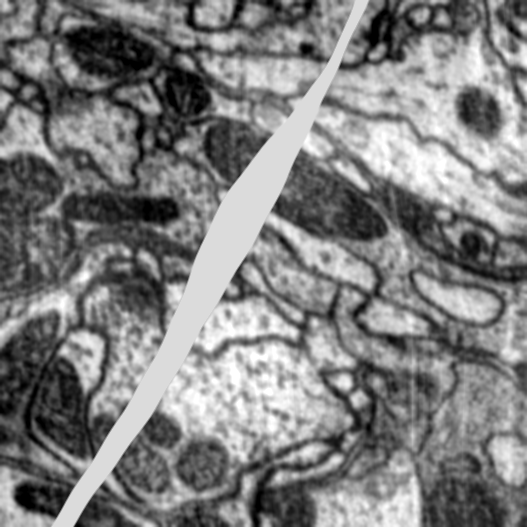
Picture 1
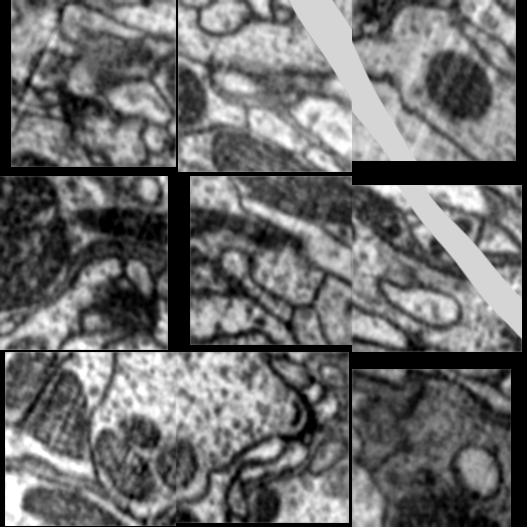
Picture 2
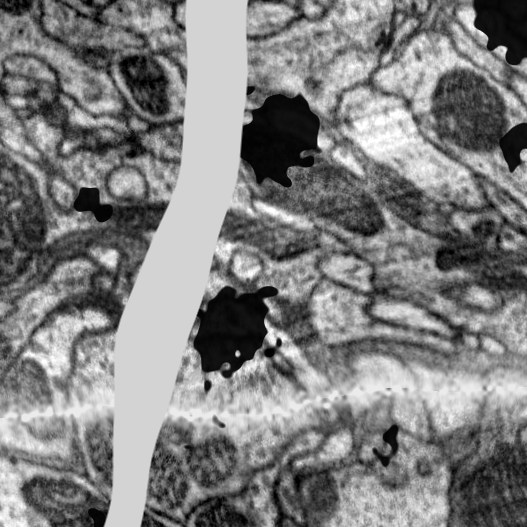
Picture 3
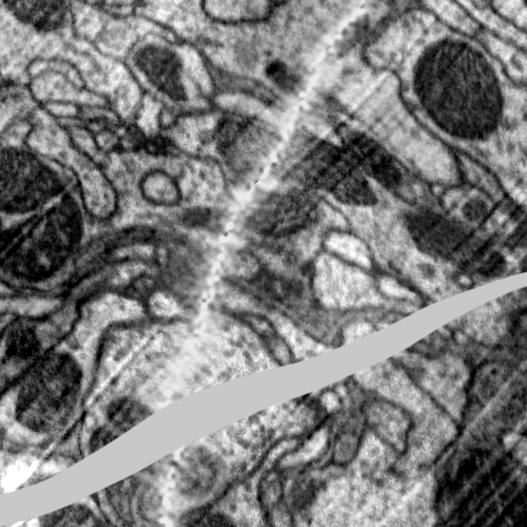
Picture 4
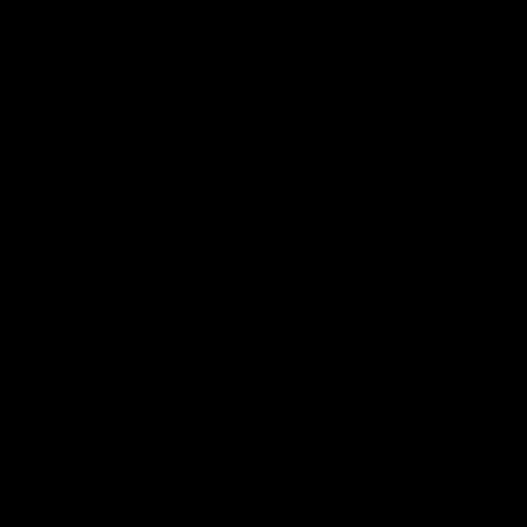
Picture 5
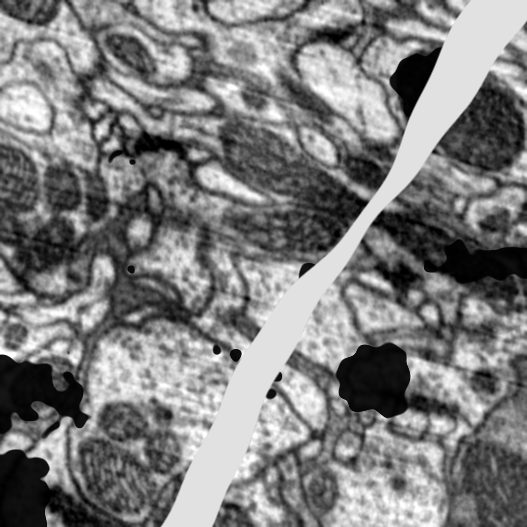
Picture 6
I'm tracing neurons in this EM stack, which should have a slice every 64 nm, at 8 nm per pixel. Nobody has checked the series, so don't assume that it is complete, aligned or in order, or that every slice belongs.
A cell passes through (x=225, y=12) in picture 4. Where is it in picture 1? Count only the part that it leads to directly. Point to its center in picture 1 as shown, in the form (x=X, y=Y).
(x=216, y=12)

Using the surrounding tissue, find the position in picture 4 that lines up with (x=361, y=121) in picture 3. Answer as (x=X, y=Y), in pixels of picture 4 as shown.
(x=338, y=97)

